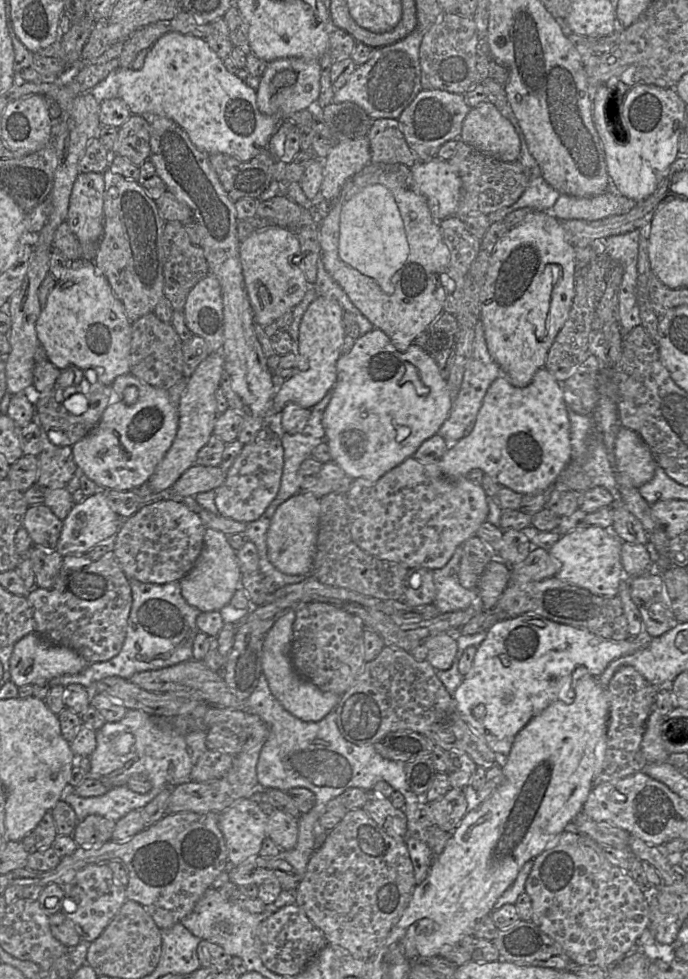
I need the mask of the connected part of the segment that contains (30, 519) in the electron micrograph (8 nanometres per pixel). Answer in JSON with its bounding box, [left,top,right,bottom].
[22,504,62,549]

